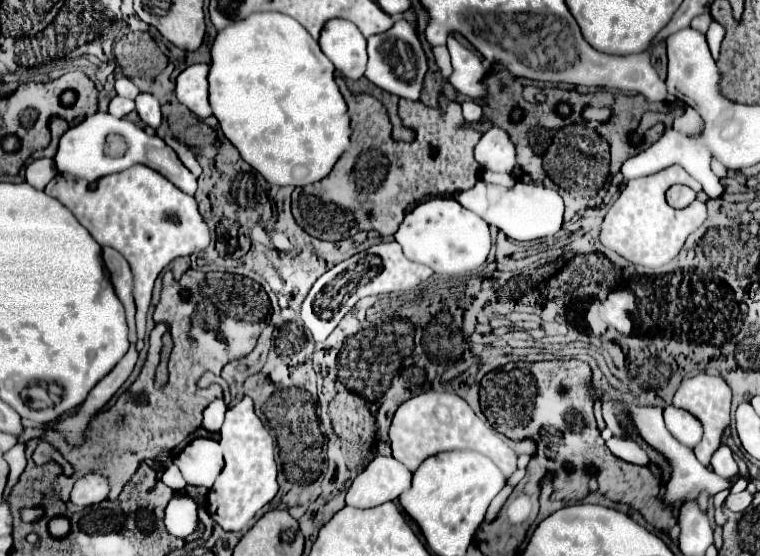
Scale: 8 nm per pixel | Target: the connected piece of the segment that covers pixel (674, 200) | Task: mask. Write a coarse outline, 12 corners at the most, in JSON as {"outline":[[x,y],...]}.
{"outline":[[687,186],[667,190],[667,202],[673,208],[685,208],[695,200]]}

